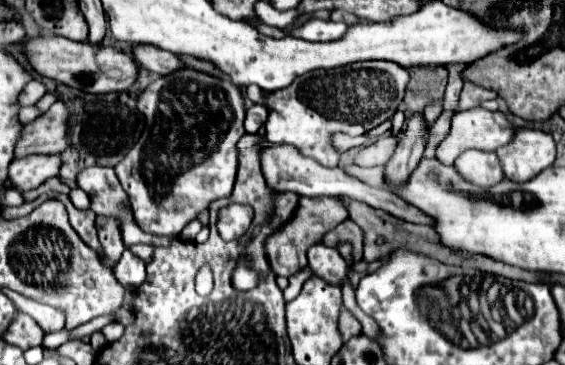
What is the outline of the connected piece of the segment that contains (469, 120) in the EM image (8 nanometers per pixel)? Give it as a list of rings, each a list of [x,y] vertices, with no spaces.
[[[470,108],[466,112],[456,112],[452,118],[452,128],[450,134],[440,142],[440,146],[436,148],[436,158],[446,164],[452,166],[454,160],[470,148],[476,150],[484,150],[484,152],[496,152],[498,146],[504,146],[506,142],[510,142],[510,138],[514,136],[514,126],[506,120],[506,116],[502,112],[490,112],[484,108]]]

